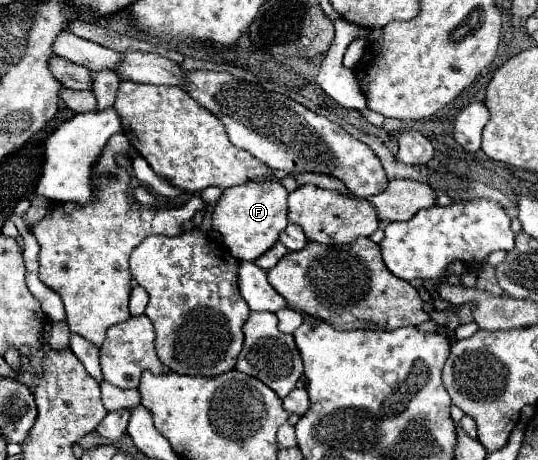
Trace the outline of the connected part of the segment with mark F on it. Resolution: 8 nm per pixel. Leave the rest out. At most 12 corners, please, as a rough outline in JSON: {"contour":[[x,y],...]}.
{"contour":[[276,181],[226,189],[212,229],[240,261],[256,261],[288,225]]}

